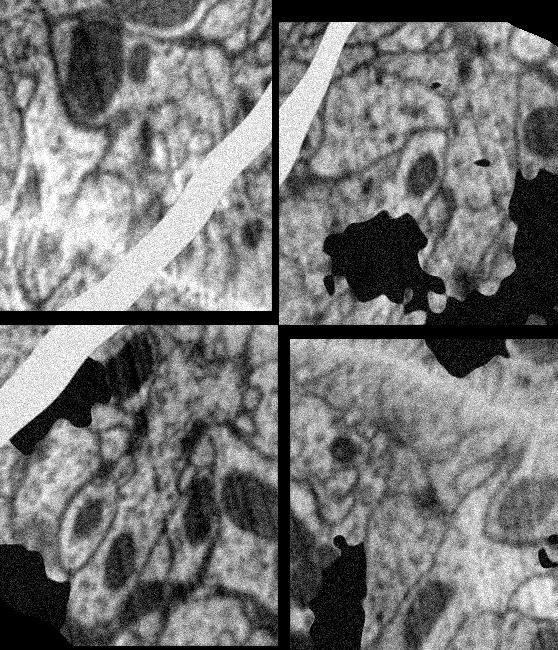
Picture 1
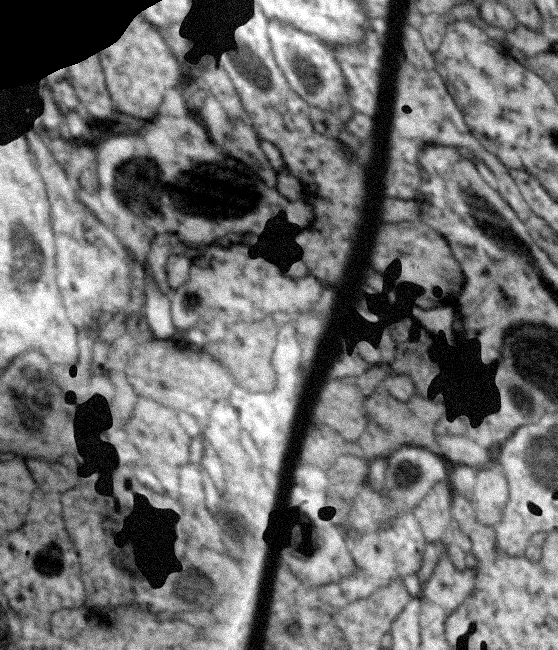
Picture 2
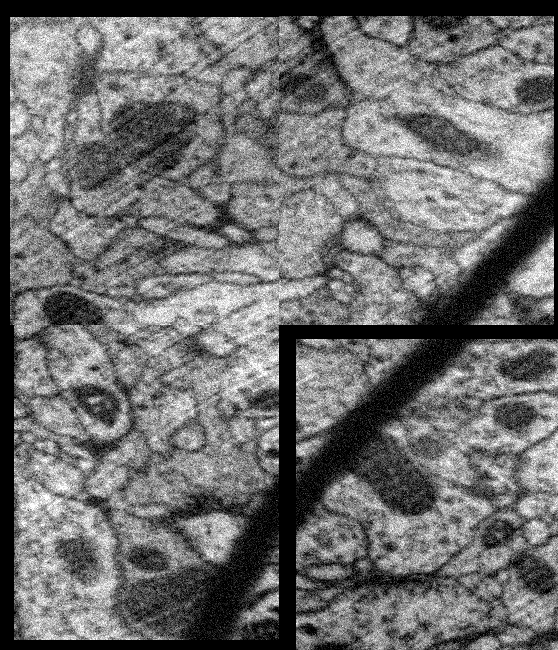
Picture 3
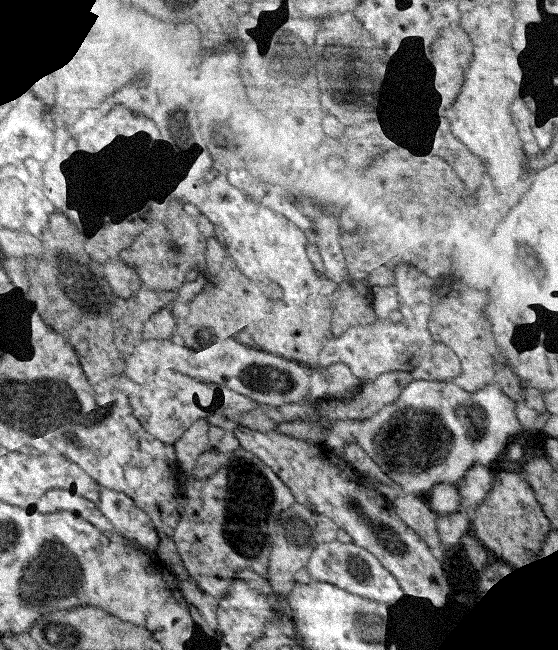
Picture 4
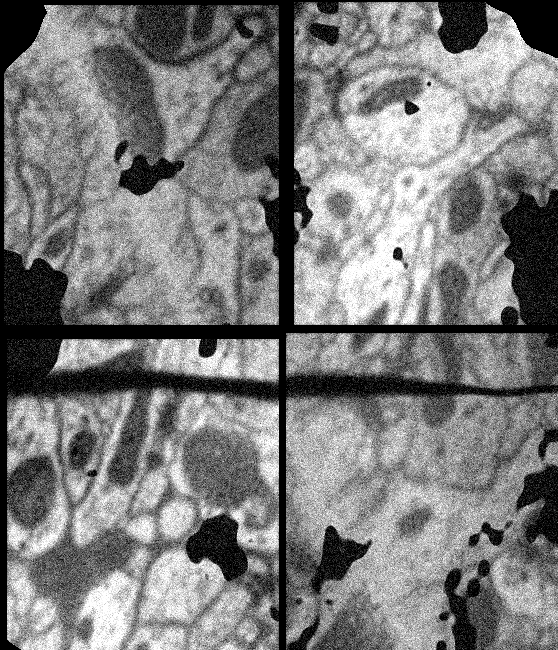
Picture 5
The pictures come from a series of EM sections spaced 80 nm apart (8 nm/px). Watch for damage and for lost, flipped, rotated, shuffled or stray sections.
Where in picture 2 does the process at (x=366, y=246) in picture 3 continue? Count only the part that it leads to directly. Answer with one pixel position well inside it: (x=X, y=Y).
(x=169, y=178)

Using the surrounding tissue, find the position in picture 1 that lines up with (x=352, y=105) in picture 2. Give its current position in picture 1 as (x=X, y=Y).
(x=95, y=460)

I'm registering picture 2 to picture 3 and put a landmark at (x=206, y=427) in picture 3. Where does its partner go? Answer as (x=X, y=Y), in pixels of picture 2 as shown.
(x=380, y=381)

